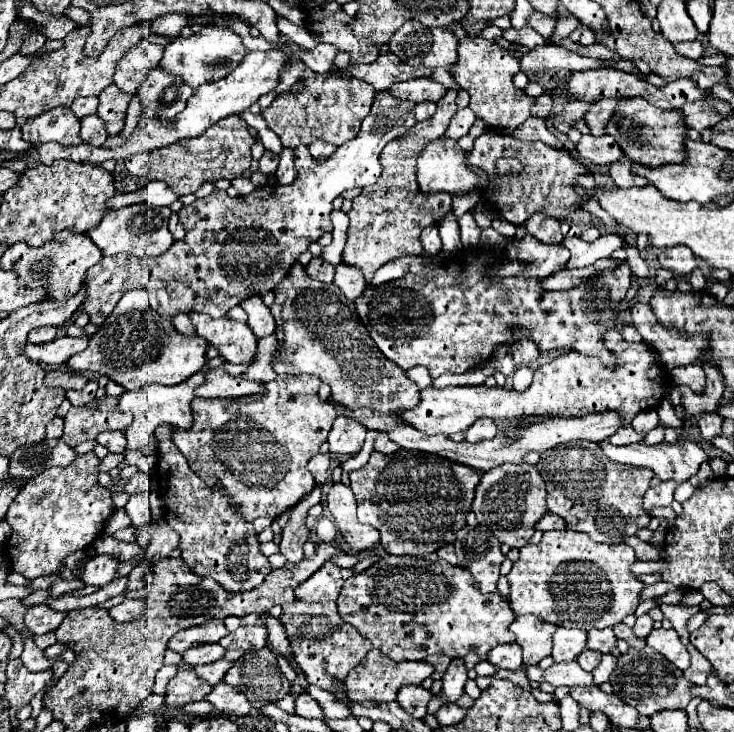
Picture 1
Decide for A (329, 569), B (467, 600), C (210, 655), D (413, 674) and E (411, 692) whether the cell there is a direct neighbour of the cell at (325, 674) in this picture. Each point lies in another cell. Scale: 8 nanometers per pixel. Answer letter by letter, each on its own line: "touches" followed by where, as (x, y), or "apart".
A: touches (315, 602)
B: touches (353, 626)
C: apart
D: touches (358, 666)
E: apart

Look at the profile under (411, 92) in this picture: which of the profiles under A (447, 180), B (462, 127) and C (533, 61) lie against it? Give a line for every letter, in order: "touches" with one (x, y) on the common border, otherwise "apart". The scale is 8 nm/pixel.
A: apart
B: apart
C: apart

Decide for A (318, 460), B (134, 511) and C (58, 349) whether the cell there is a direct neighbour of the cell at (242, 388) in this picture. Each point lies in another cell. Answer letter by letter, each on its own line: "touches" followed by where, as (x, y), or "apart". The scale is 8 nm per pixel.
A: apart
B: apart
C: apart

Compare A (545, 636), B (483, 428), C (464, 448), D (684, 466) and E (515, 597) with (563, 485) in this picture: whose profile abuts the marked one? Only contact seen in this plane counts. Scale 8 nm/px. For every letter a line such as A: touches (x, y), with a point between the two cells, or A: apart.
A: apart
B: apart
C: touches (568, 443)
D: touches (625, 464)
E: touches (593, 538)

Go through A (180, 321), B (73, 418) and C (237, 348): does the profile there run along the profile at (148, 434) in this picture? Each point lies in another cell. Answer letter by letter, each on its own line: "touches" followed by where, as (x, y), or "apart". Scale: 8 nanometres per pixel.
A: apart
B: touches (123, 412)
C: apart

